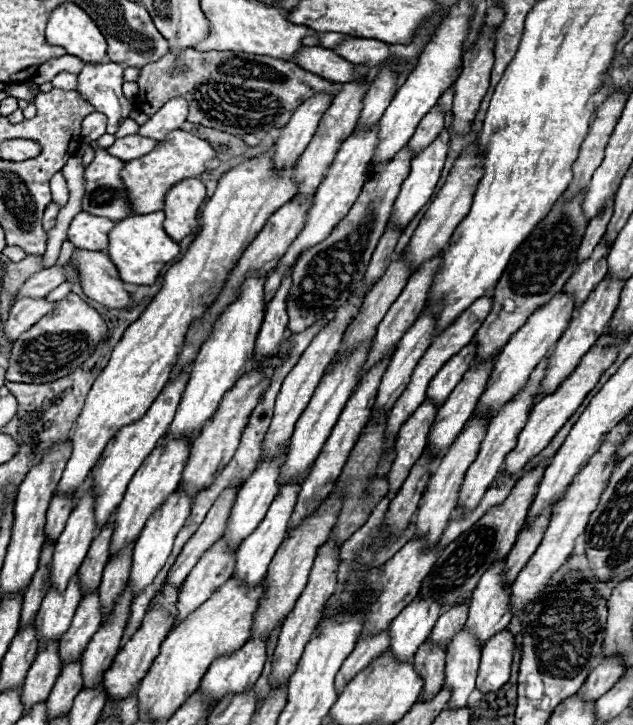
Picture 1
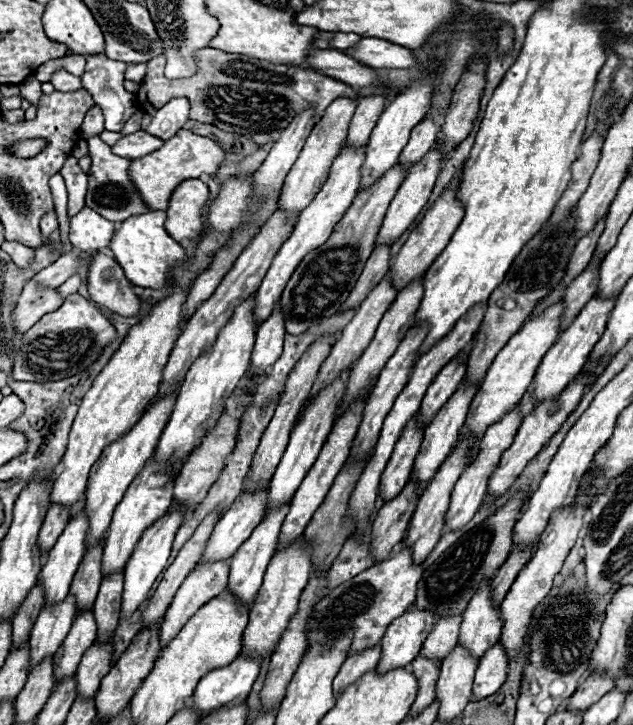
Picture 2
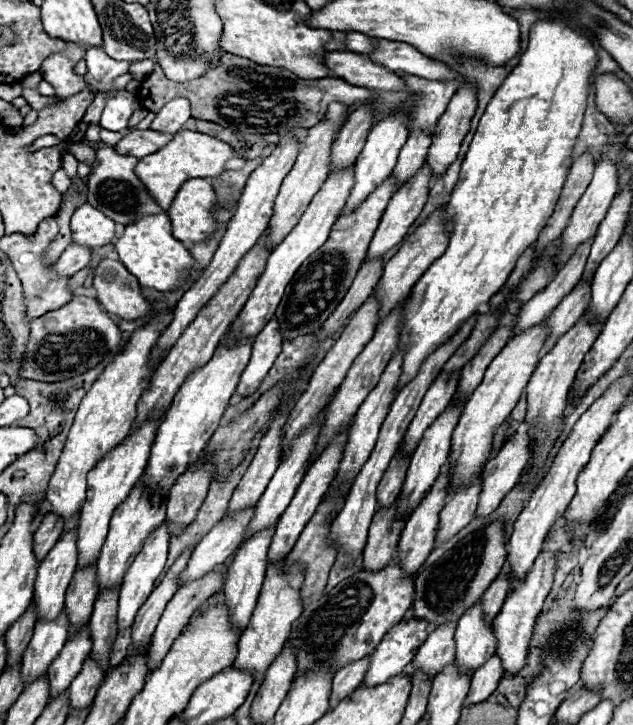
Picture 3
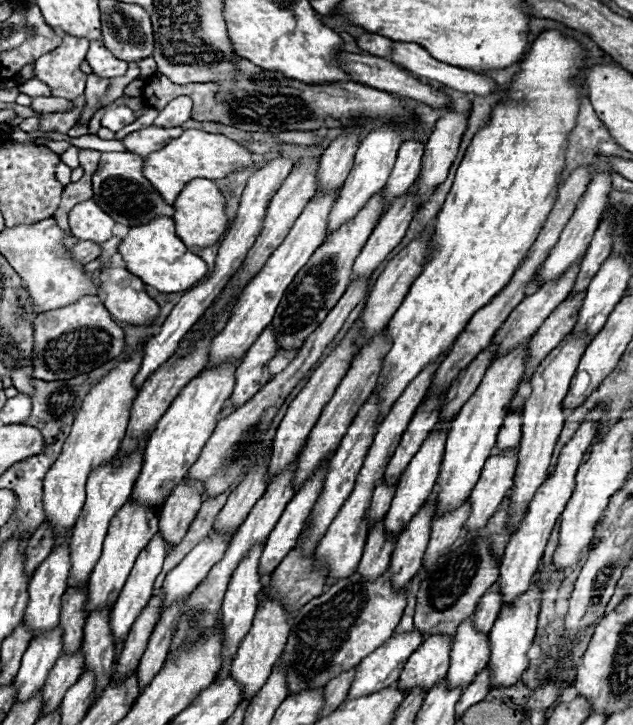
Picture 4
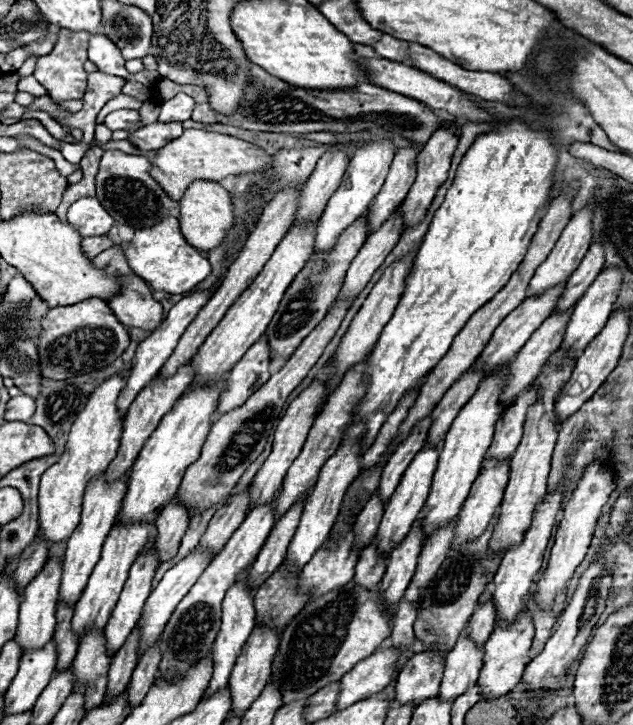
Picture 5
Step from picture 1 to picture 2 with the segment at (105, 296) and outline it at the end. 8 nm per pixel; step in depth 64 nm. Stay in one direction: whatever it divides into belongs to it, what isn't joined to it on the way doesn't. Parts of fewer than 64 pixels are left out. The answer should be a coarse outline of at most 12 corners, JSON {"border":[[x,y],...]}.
{"border":[[102,252],[90,256],[88,292],[96,304],[134,316],[140,302],[122,268]]}

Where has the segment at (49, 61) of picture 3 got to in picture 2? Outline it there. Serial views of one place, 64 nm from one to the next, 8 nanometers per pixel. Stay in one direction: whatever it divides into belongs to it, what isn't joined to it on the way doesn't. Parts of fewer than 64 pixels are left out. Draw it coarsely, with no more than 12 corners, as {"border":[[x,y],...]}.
{"border":[[66,70],[52,74],[50,82],[58,92],[82,88],[80,78]]}

